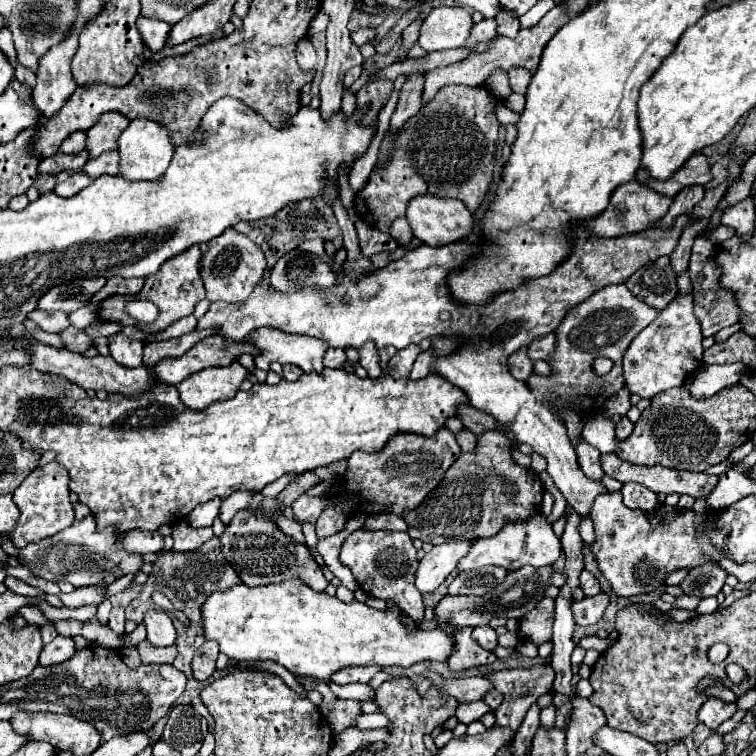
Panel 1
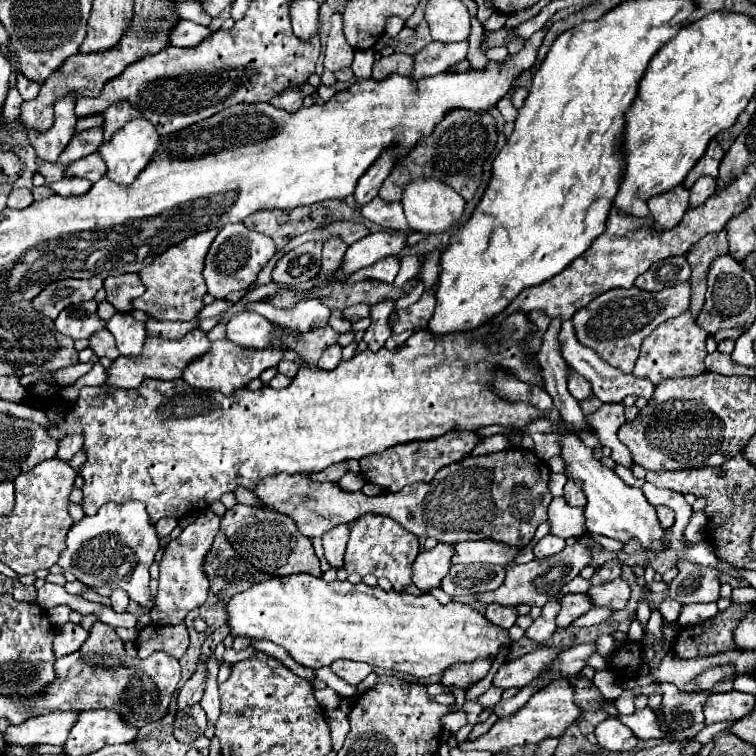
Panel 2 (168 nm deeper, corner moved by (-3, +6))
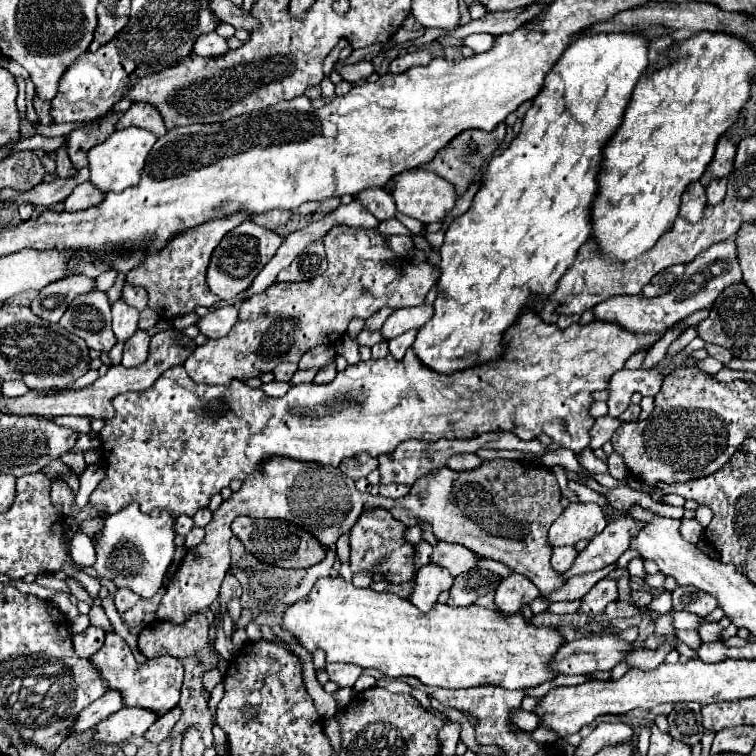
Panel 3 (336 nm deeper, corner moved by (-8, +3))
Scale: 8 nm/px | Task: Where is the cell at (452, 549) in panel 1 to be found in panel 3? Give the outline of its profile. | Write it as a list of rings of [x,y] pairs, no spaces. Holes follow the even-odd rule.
[[[429,562],[423,568],[419,568],[417,578],[415,578],[415,590],[409,600],[421,612],[429,612],[429,608],[437,602],[437,596],[443,590],[449,590],[451,584],[453,584],[453,576],[439,564]]]

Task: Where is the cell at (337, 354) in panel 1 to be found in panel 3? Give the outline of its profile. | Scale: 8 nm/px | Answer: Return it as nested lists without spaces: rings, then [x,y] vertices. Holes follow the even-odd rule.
[[[331,362],[331,364],[325,364],[319,372],[317,372],[317,376],[315,376],[315,384],[327,384],[327,382],[331,382],[333,378],[335,378],[335,374],[337,374],[337,370],[335,370],[335,362]]]

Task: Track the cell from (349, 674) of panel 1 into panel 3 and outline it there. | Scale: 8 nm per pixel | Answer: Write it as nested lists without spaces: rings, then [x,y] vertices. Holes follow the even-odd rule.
[[[335,662],[335,664],[327,664],[327,674],[329,674],[329,680],[333,680],[335,684],[351,688],[357,682],[357,678],[363,674],[363,668],[357,664]]]

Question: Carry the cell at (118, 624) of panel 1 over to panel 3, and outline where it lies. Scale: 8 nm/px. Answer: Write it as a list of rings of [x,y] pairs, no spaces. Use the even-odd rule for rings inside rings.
[[[127,588],[117,590],[117,594],[115,594],[115,608],[117,608],[117,612],[119,612],[119,614],[123,614],[125,610],[133,608],[137,600],[139,600],[139,596],[137,596],[137,594],[133,594],[133,592],[129,592]]]

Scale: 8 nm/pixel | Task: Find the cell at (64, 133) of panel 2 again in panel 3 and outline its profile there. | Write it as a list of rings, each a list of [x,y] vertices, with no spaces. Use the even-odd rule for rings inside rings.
[[[67,142],[55,150],[55,162],[57,162],[57,176],[59,178],[65,178],[65,176],[71,176],[73,174],[73,164],[69,160],[69,154],[67,154]]]

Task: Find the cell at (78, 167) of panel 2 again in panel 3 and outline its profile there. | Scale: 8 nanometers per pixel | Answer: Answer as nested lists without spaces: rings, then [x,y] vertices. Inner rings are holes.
[[[81,168],[73,176],[69,176],[69,178],[55,178],[53,182],[37,184],[33,190],[25,192],[23,196],[19,196],[15,200],[15,204],[31,202],[35,206],[53,206],[57,202],[63,202],[73,192],[73,188],[77,184],[83,184],[87,180],[89,180],[89,168]]]

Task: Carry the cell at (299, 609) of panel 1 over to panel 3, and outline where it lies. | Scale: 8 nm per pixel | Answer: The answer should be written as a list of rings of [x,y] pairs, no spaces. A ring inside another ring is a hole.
[[[341,576],[319,578],[313,590],[299,602],[287,606],[281,616],[281,628],[297,638],[307,652],[323,650],[327,662],[351,662],[357,660],[361,668],[375,668],[391,678],[415,676],[425,686],[439,688],[471,688],[483,684],[503,686],[507,690],[523,690],[555,678],[549,670],[549,660],[563,644],[561,634],[555,628],[535,628],[525,624],[521,614],[503,616],[495,610],[481,606],[449,606],[433,604],[431,612],[419,612],[407,598],[391,592],[375,592],[371,588],[355,588]]]

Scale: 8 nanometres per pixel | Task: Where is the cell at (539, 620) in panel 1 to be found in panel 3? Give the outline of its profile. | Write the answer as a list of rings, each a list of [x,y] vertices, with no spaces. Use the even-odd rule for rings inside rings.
[[[599,580],[583,598],[581,598],[581,608],[579,614],[585,614],[589,618],[597,618],[603,614],[605,606],[609,602],[617,600],[617,586],[615,580]]]

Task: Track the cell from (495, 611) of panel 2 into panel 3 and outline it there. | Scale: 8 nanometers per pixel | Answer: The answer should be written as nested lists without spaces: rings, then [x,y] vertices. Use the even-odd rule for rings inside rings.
[[[511,574],[499,584],[495,592],[495,606],[501,614],[515,614],[521,612],[521,608],[535,600],[539,594],[541,592],[531,580],[521,574]]]

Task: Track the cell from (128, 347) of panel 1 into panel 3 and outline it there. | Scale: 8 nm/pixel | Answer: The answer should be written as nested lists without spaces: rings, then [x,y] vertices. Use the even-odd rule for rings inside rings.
[[[117,300],[111,306],[113,312],[113,334],[119,342],[127,342],[137,330],[137,320],[139,320],[139,312],[135,308],[129,308],[125,302]]]

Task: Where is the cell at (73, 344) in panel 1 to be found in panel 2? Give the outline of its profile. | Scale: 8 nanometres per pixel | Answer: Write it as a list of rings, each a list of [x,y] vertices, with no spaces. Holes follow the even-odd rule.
[[[108,329],[92,335],[92,337],[90,337],[90,347],[92,347],[92,351],[94,351],[98,357],[108,357],[110,361],[114,361],[114,359],[120,357],[120,355],[116,353],[114,337],[112,337],[112,333],[108,333]]]

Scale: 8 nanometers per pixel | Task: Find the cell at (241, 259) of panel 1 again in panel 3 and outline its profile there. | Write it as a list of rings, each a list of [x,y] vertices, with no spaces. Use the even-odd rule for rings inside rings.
[[[245,220],[237,228],[233,228],[221,244],[215,248],[211,256],[211,264],[207,270],[207,284],[213,294],[217,294],[221,300],[231,300],[237,294],[245,292],[255,276],[263,270],[263,266],[277,254],[277,248],[281,246],[283,238],[275,232],[269,232],[267,228],[257,226],[253,220]]]

